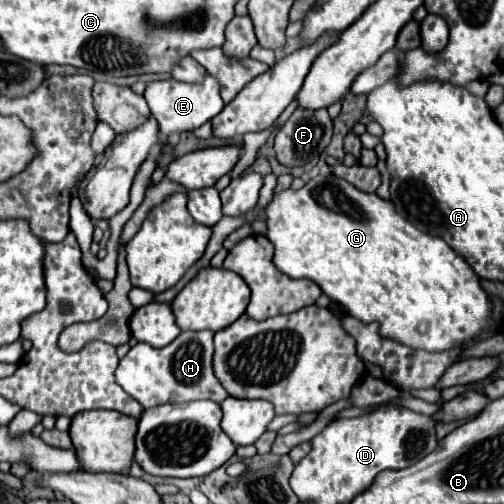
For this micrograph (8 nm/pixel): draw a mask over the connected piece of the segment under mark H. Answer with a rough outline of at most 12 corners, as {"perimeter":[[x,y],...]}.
{"perimeter":[[212,331],[136,343],[116,383],[142,407],[224,401]]}

